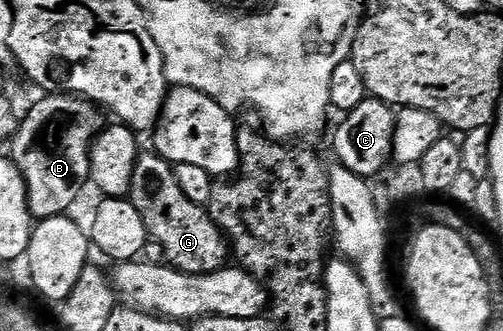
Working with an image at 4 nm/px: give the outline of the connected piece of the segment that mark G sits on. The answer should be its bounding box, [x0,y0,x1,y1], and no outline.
[129,152,232,274]

